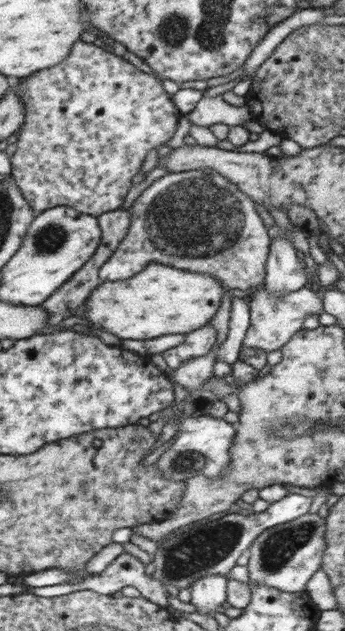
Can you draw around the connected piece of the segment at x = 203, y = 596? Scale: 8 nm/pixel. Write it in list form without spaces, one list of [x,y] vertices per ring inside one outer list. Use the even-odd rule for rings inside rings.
[[[220,574],[205,575],[196,580],[190,587],[189,603],[194,605],[200,613],[211,613],[218,611],[220,605],[227,599],[228,578]]]

